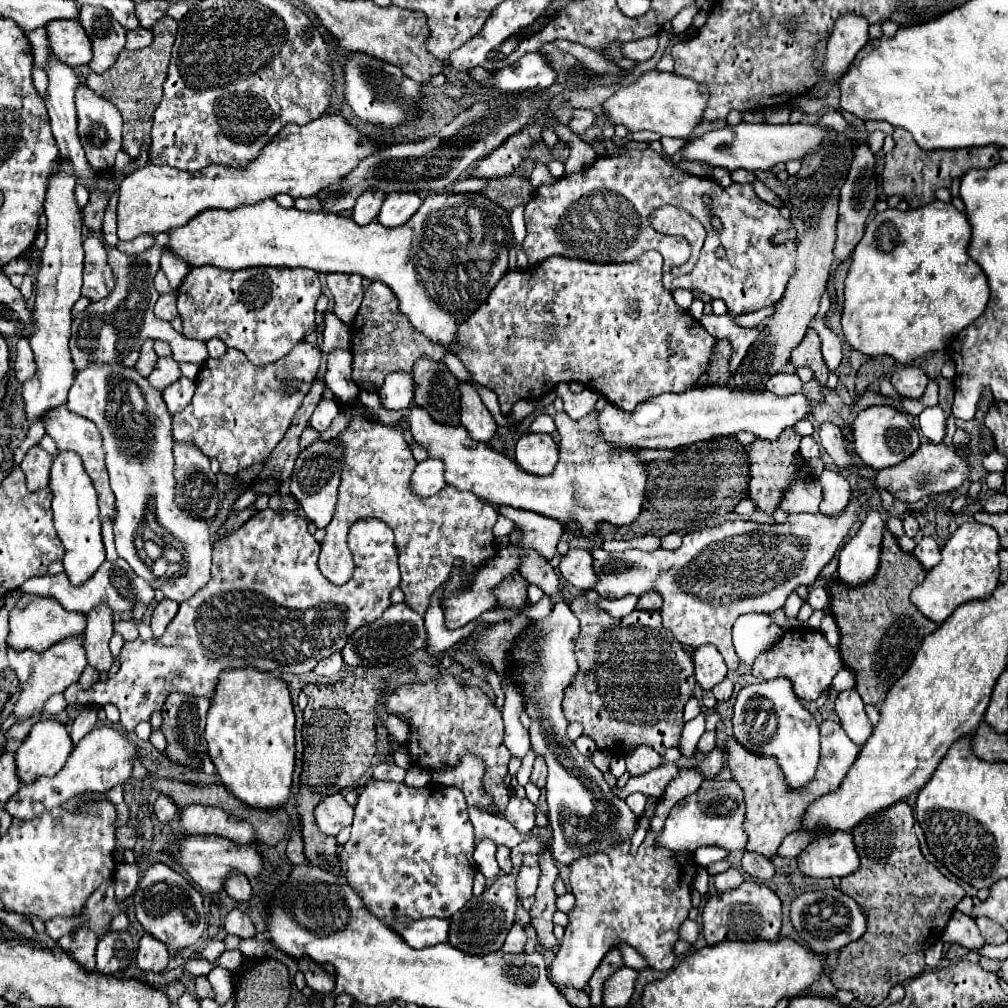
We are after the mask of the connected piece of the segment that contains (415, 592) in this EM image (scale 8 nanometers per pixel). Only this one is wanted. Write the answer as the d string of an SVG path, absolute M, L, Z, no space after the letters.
M359 399L345 405L351 411L351 421L343 433L333 437L343 447L343 471L337 507L331 523L327 525L327 537L321 543L319 569L335 585L343 585L353 575L353 559L347 549L347 531L351 523L377 517L387 523L395 533L395 545L399 551L401 589L405 603L417 613L425 615L429 597L449 577L449 569L455 559L461 559L467 569L477 567L495 555L495 539L491 529L497 521L497 511L475 497L473 493L457 491L447 485L433 497L417 497L411 493L409 477L415 469L413 453L405 441L405 423L385 427L365 415L365 407Z

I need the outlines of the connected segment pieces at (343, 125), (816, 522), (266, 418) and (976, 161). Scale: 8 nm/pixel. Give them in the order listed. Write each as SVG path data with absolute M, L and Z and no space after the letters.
M321 115L307 125L285 125L275 141L267 143L257 159L245 167L209 165L201 171L181 171L169 165L147 165L121 181L117 203L117 235L133 239L143 233L161 233L183 227L207 209L237 209L285 193L293 199L313 197L321 189L341 181L361 159L377 151L377 145L351 127L341 115Z
M859 495L851 501L845 513L839 519L825 517L821 513L791 513L783 525L765 525L753 521L725 521L723 525L701 529L687 533L683 537L683 545L675 551L655 549L655 551L639 551L629 549L623 553L609 553L603 549L593 551L593 567L599 575L599 583L595 591L607 599L621 599L625 595L641 597L647 591L657 591L663 597L661 617L663 627L667 627L673 637L687 647L701 647L711 643L723 655L729 671L735 671L739 659L733 657L733 643L731 643L731 627L739 615L745 613L773 613L785 605L785 599L799 587L799 585L813 585L821 569L833 559L835 551L843 543L849 533L851 523L855 521L855 513L859 505L865 501L865 495Z
M307 341L295 345L295 349L287 353L281 361L267 363L263 367L255 367L253 363L249 363L241 351L227 349L223 357L207 359L201 365L201 371L195 379L197 389L193 401L181 413L173 415L173 437L177 441L191 441L207 457L219 459L221 471L229 475L235 475L237 471L247 469L255 463L263 463L291 427L291 419L295 411L301 407L303 397L311 389L319 365L321 365L321 351Z
M899 127L893 129L895 147L891 153L885 155L885 169L883 169L883 191L887 197L901 195L909 207L927 205L935 199L935 191L941 187L951 187L953 179L963 177L969 169L983 169L993 167L999 163L999 147L985 145L985 147L969 147L969 149L939 149L939 151L923 151L911 139L911 135Z

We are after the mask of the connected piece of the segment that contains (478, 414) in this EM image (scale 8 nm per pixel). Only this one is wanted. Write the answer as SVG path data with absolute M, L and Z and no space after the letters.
M461 383L461 425L471 433L471 439L489 443L497 435L497 423L483 405L479 393L471 383Z

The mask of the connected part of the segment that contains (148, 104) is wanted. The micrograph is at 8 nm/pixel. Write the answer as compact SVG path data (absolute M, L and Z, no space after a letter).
M163 17L153 25L153 43L139 51L123 49L117 63L105 71L103 75L89 75L87 87L105 97L107 101L115 103L123 117L123 151L129 157L139 157L143 145L151 145L151 123L153 111L157 109L163 97L163 81L169 67L169 55L177 33L177 21L171 17Z

